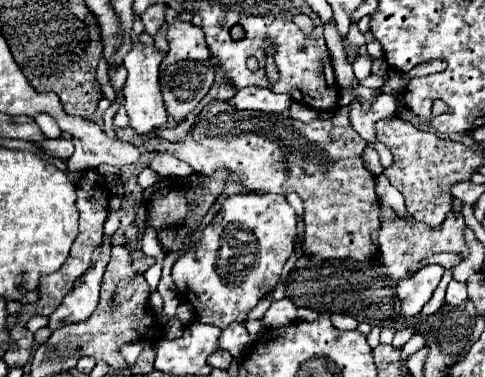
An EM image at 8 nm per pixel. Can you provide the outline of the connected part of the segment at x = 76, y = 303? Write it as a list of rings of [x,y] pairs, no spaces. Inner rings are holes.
[[[106,236],[104,244],[102,244],[102,254],[90,266],[90,270],[84,274],[84,282],[78,288],[72,288],[64,296],[62,304],[50,314],[50,318],[48,318],[50,330],[56,330],[66,322],[84,322],[90,318],[90,314],[98,306],[100,282],[104,276],[104,268],[110,260],[110,248],[112,248],[112,236]]]

